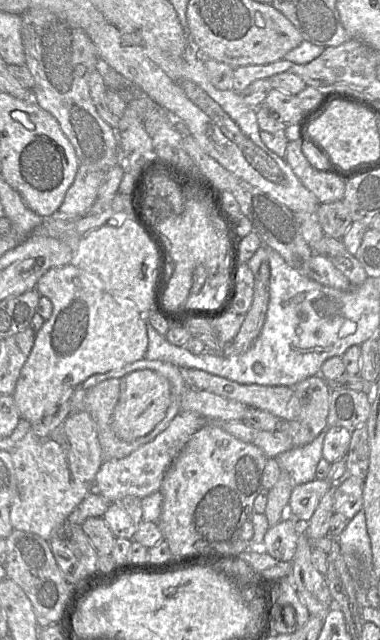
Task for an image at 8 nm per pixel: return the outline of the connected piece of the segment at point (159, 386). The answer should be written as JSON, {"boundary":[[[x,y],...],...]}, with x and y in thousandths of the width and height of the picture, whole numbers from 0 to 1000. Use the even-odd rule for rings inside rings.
{"boundary":[[[358,578],[318,594],[318,614],[292,655],[297,677],[321,689],[345,691],[392,678],[429,656],[450,630],[447,597],[395,578]]]}

